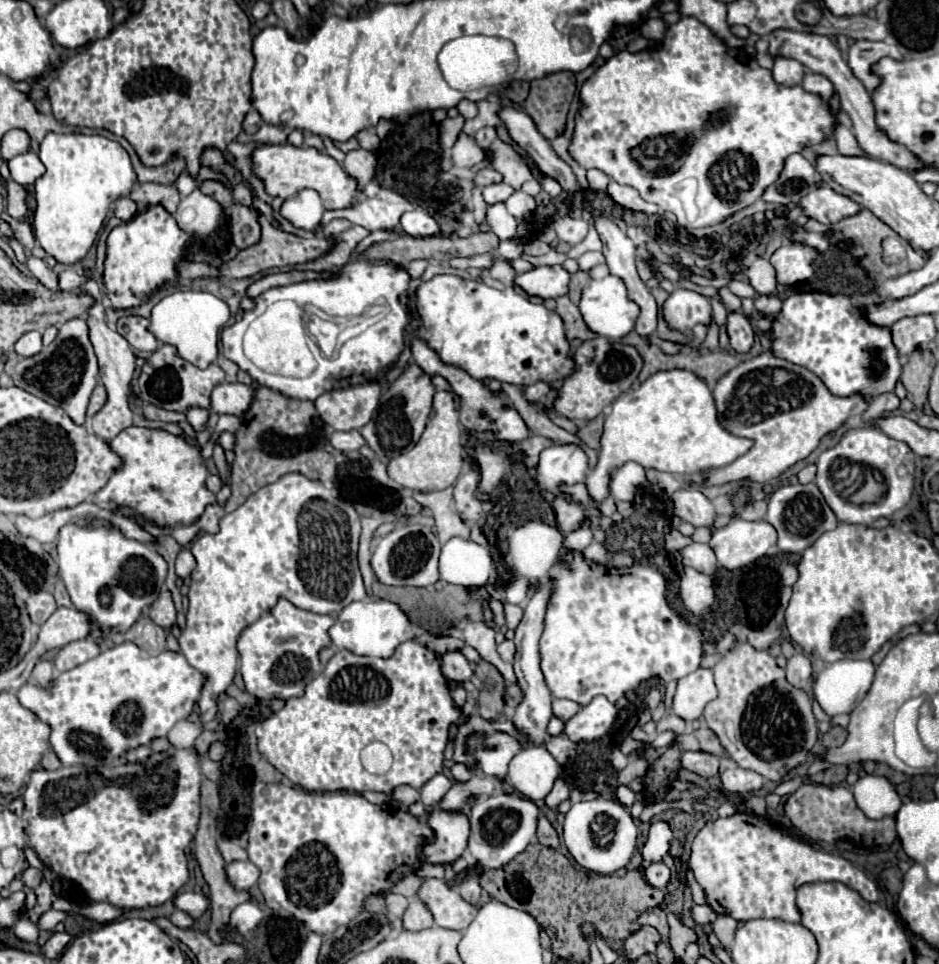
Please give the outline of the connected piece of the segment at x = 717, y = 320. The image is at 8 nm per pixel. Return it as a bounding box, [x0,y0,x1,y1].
[710,298,728,327]

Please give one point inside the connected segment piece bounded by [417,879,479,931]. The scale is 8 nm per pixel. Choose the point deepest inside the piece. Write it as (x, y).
(450, 911)

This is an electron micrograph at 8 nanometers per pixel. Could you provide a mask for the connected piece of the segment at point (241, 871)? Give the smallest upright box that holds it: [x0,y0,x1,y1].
[225,861,259,891]

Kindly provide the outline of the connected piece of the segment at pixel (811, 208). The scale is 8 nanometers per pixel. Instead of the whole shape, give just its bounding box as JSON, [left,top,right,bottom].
[799,185,859,223]

